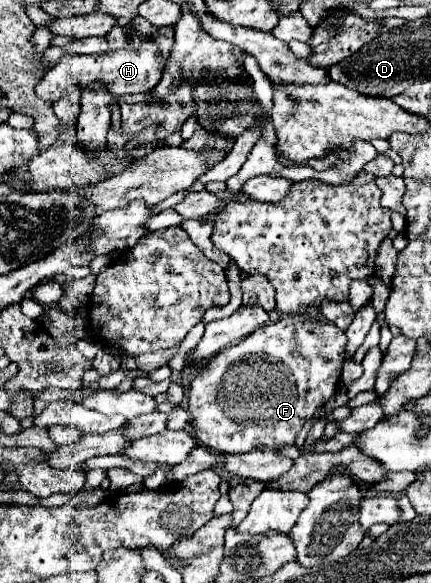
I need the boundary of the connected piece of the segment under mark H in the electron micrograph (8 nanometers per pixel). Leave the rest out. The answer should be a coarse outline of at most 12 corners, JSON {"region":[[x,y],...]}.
{"region":[[156,38],[100,56],[64,56],[36,86],[56,102],[78,84],[116,98],[152,90],[166,60]]}

